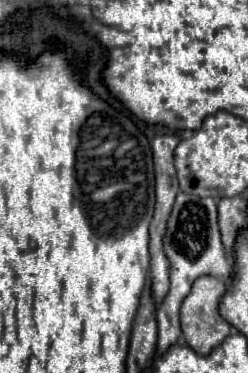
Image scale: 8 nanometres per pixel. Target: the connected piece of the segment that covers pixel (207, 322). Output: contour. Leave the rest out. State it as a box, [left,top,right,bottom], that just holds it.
[181,276,231,356]

